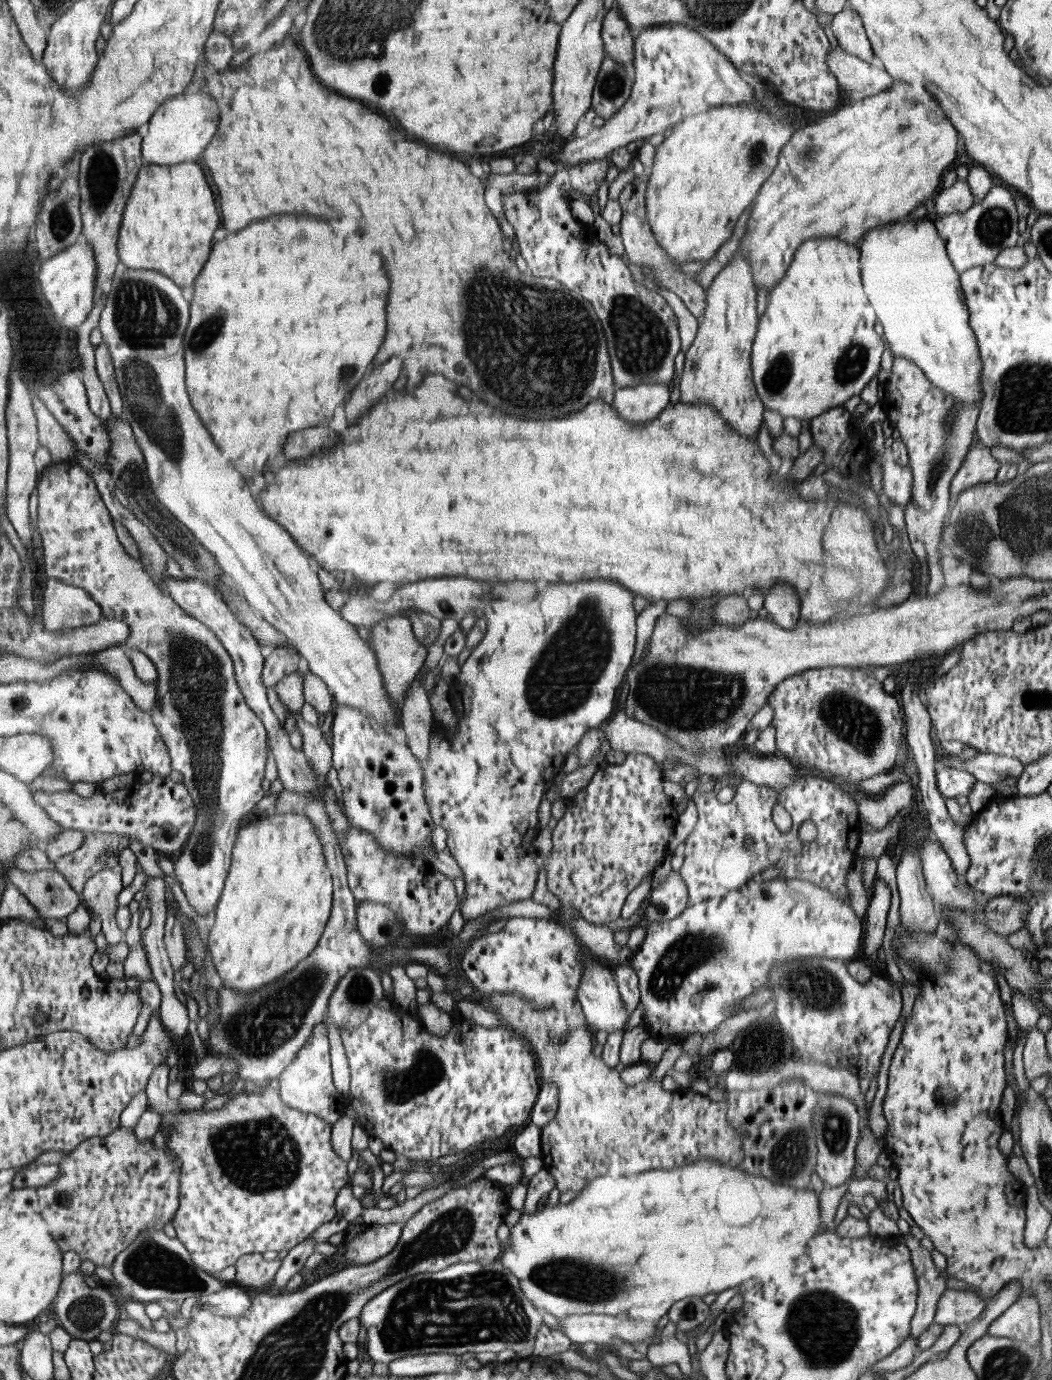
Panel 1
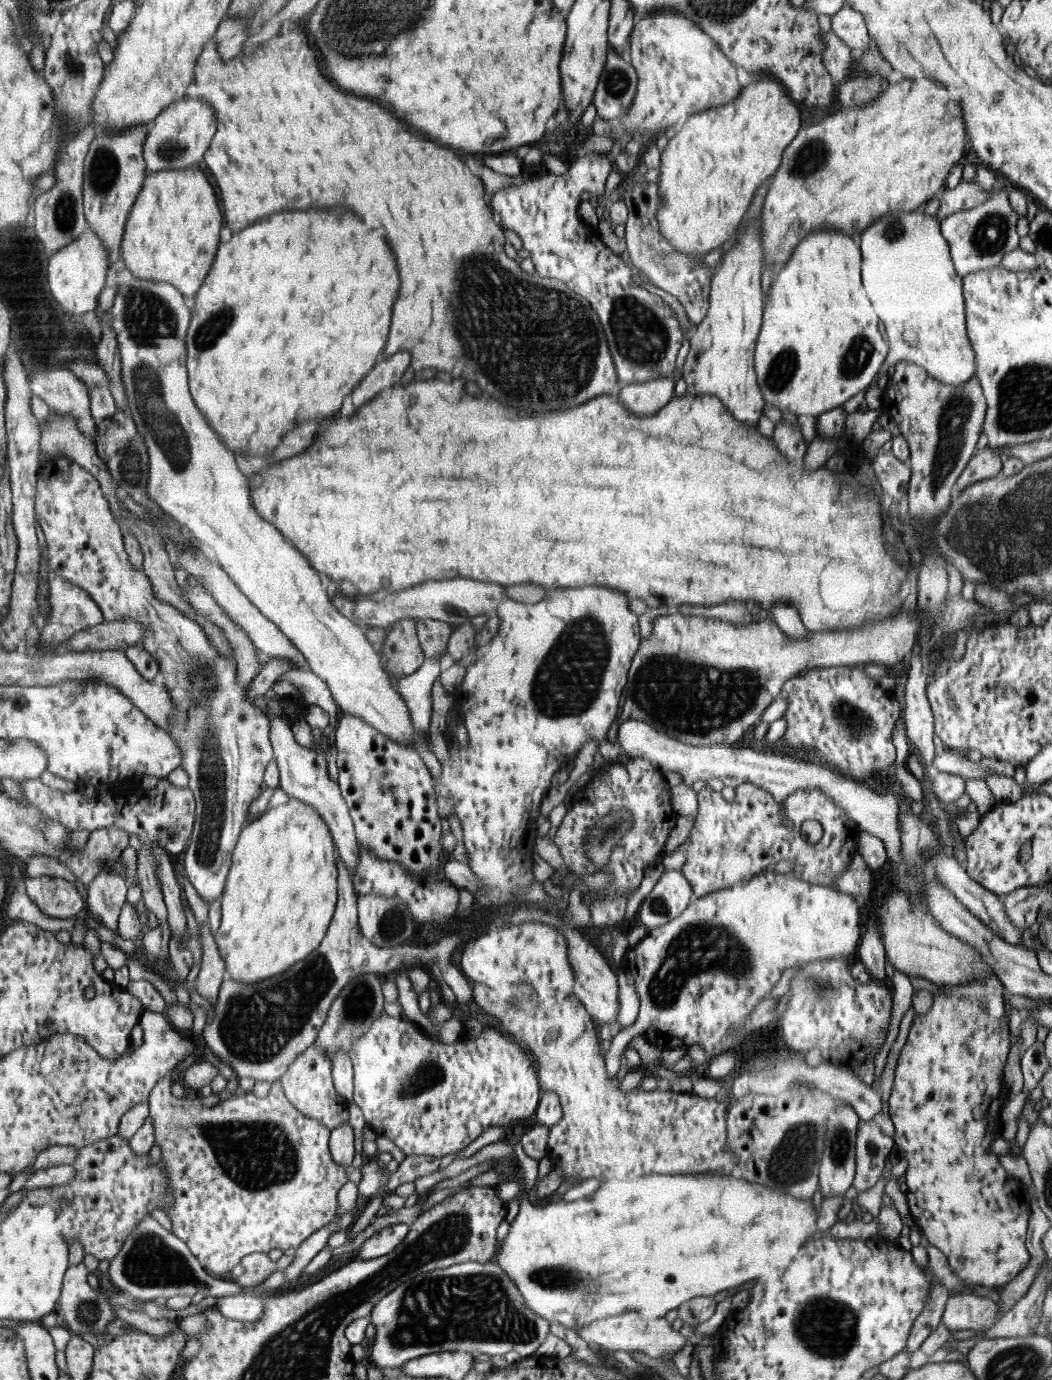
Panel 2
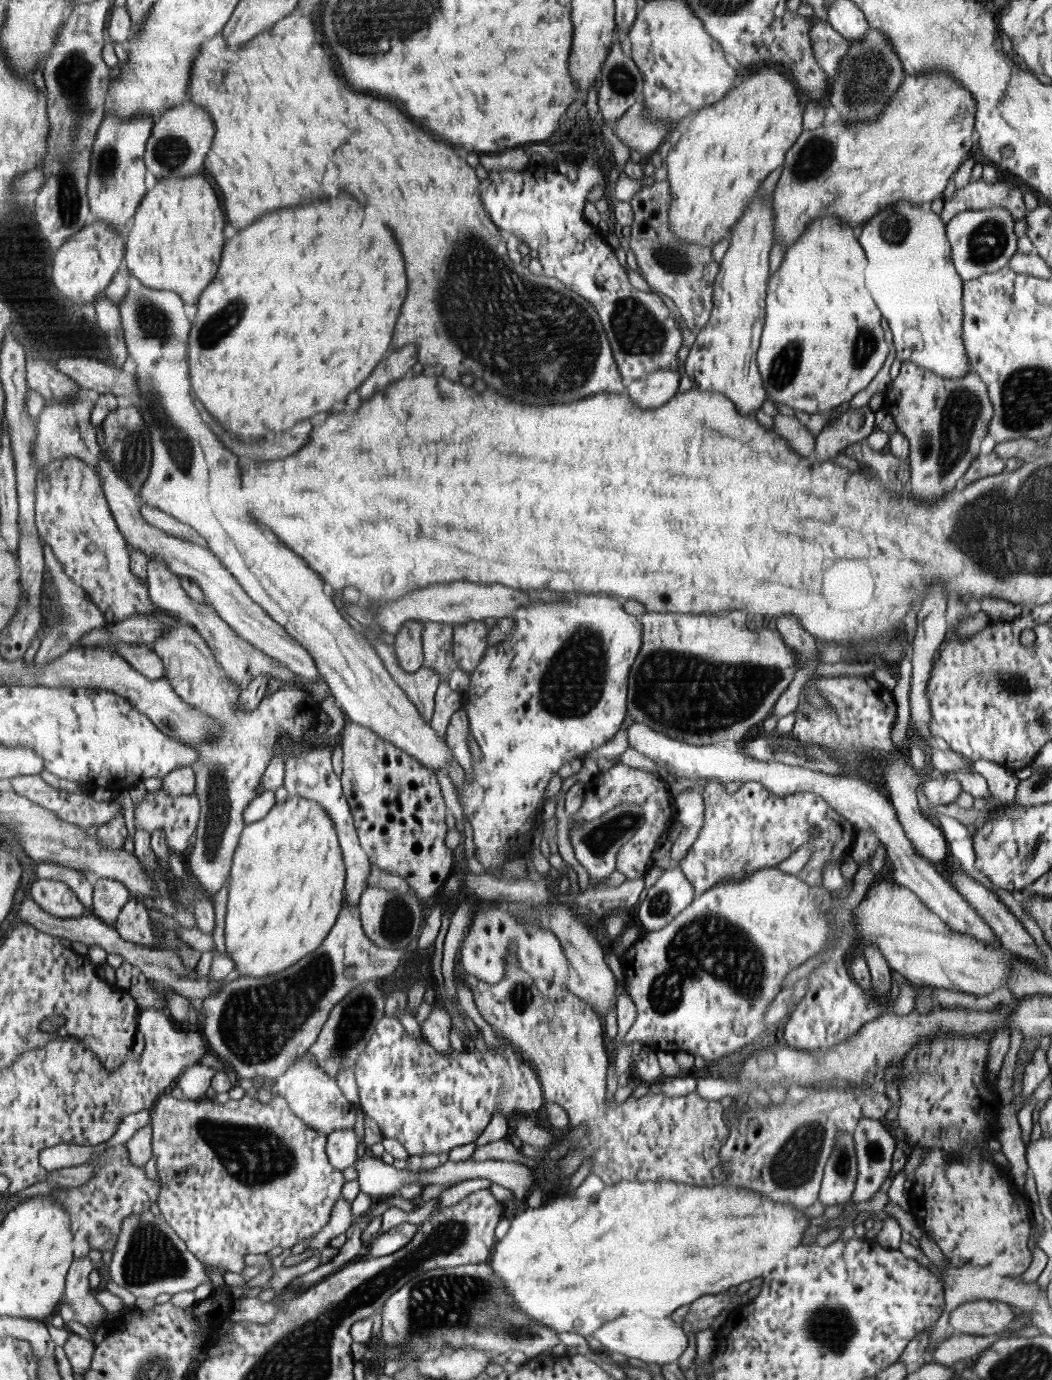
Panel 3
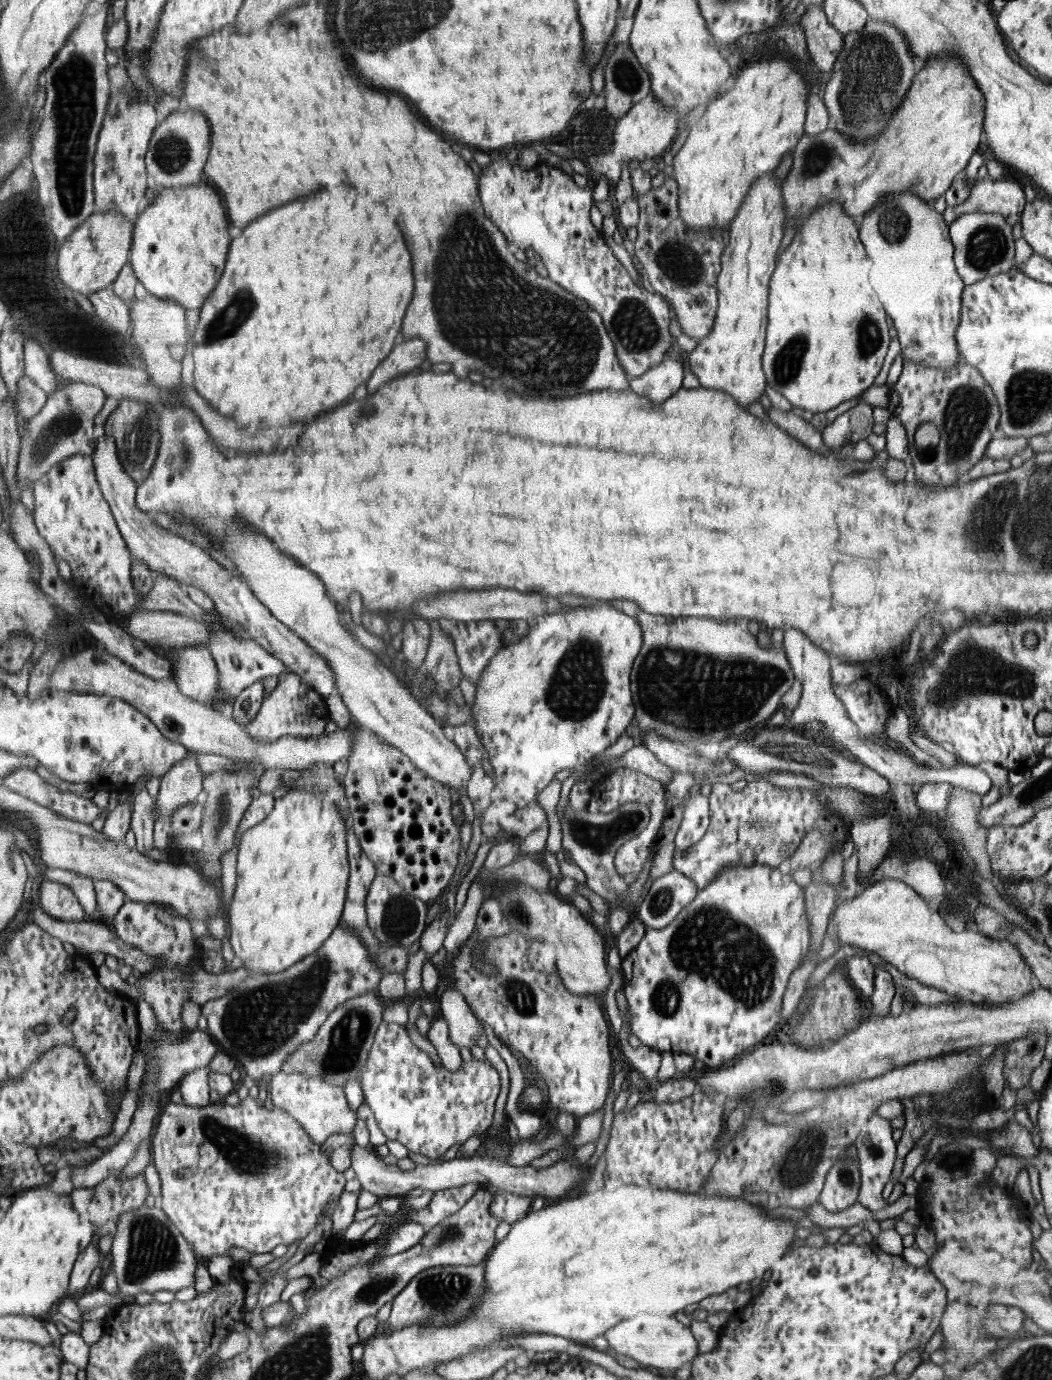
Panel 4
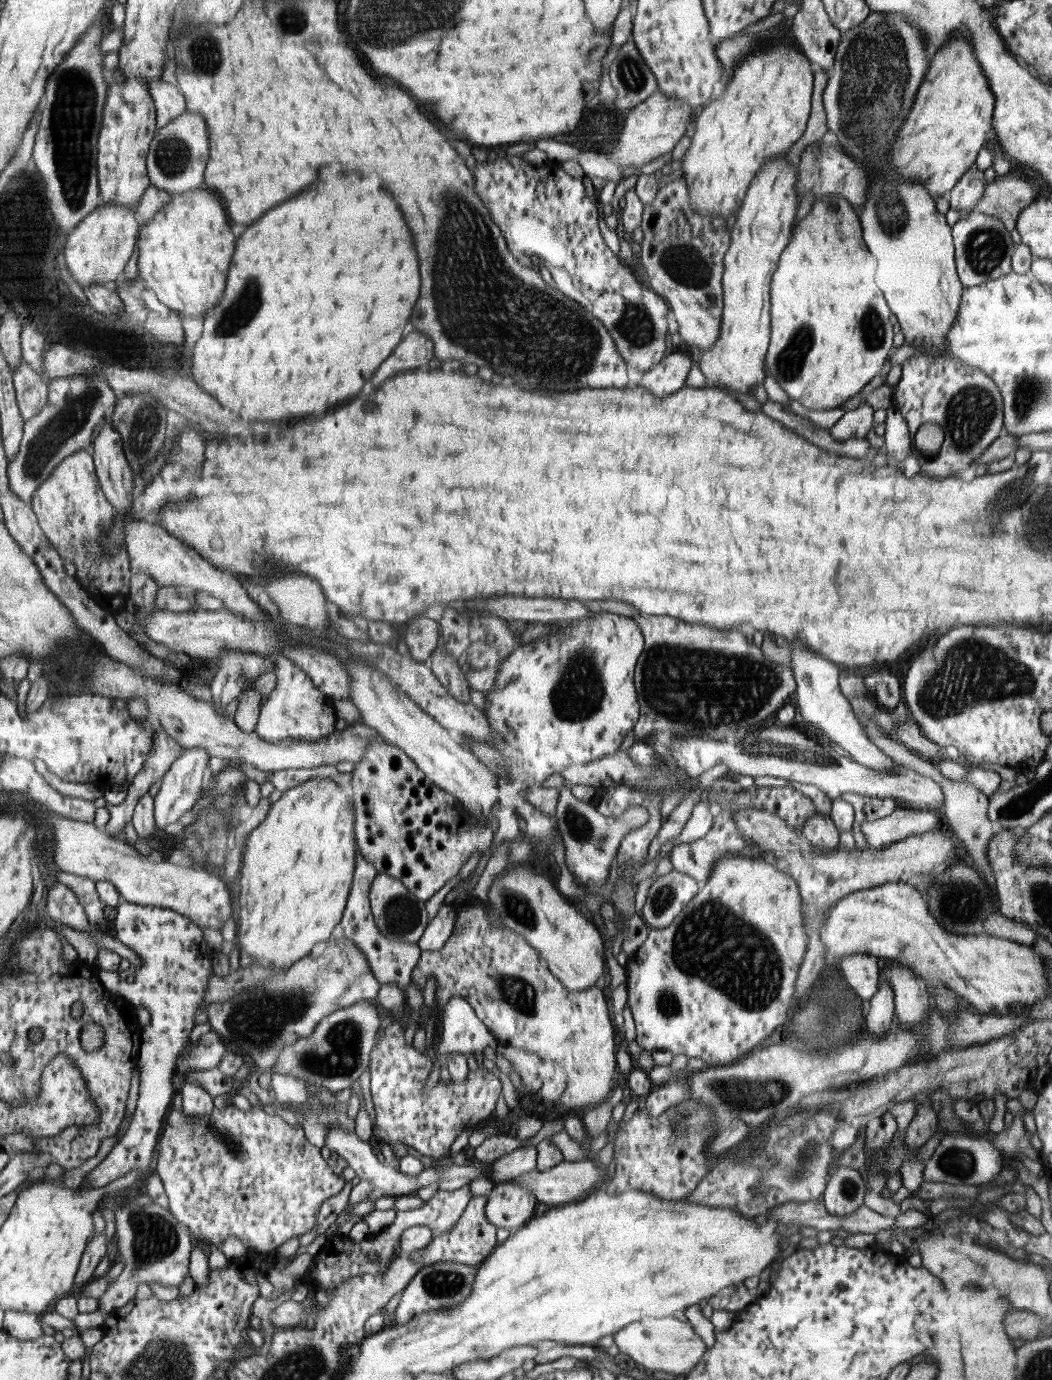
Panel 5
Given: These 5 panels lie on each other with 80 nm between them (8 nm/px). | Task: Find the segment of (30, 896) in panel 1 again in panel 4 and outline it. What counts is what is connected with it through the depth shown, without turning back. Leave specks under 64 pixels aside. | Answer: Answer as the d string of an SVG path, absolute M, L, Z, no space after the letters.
M44 879L40 888L40 902L44 912L63 922L87 920L85 910L69 886Z

